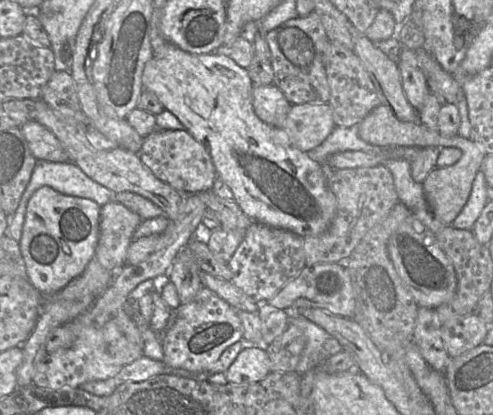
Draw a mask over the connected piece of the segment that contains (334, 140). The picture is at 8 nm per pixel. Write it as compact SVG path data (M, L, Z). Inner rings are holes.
M358 125L335 127L331 134L314 150L307 152L318 163L325 165L330 156L344 151L382 153L386 148L365 142L358 133Z

